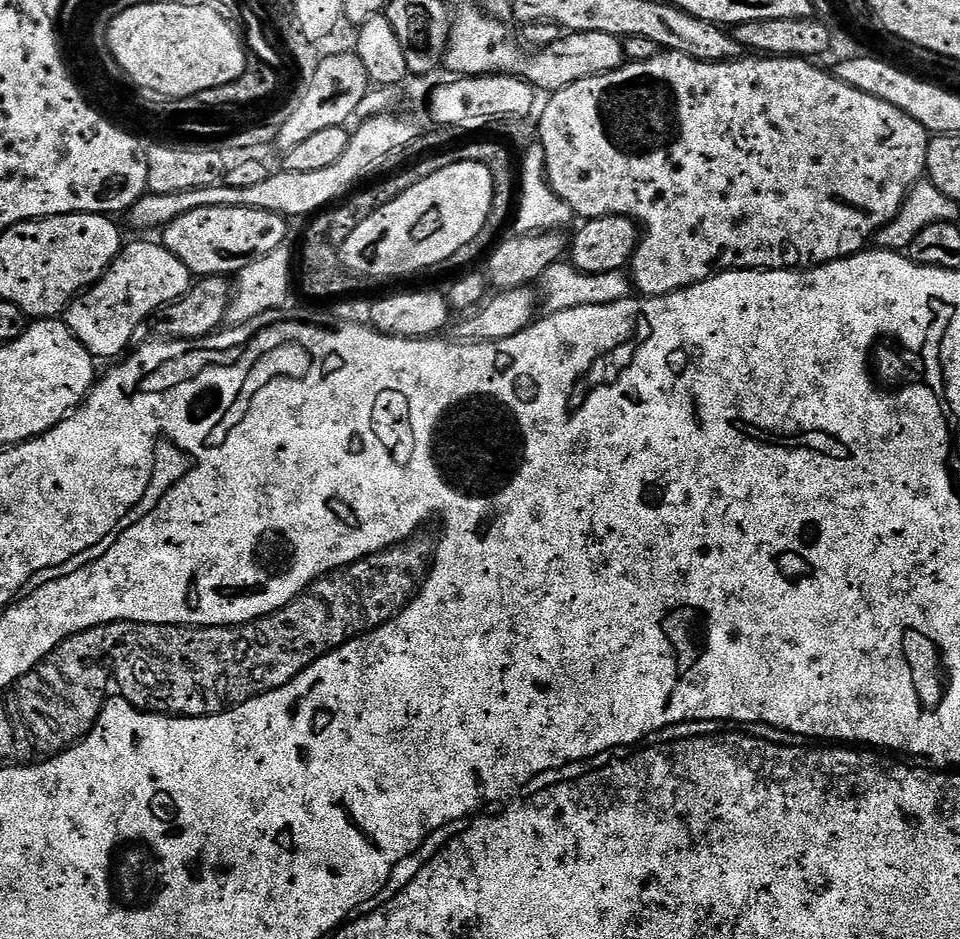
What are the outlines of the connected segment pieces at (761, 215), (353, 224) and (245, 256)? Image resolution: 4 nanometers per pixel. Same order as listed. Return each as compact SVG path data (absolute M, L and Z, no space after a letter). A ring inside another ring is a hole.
M667 50L661 51L660 55L650 58L646 62L626 62L618 70L598 74L590 78L582 78L562 90L551 93L547 97L548 105L544 108L544 113L538 116L538 142L544 147L544 161L546 162L546 175L548 184L558 194L558 198L565 200L571 206L573 213L580 218L591 218L593 216L629 216L635 220L642 229L640 245L636 247L635 254L632 255L630 265L630 279L635 291L640 296L668 296L672 292L677 292L683 288L689 288L692 284L701 284L703 280L709 280L717 272L730 272L737 268L758 268L761 270L803 270L809 265L829 264L835 260L841 260L847 256L852 256L855 252L865 251L869 247L870 241L875 237L876 232L886 226L898 215L901 206L908 199L909 192L921 183L925 175L926 150L930 133L928 129L922 127L917 120L910 118L902 110L890 106L890 102L882 102L870 94L862 94L862 90L854 90L854 86L846 86L831 71L819 68L819 63L813 62L808 58L799 56L761 56L759 54L749 55L747 58L739 60L723 60L721 64L711 64L690 58L686 54L678 54Z
M495 139L492 140L480 140L477 144L461 143L451 150L429 155L427 158L413 163L416 164L413 168L408 168L405 172L400 172L397 176L392 176L389 180L384 180L381 184L376 184L373 188L366 189L365 192L357 191L355 194L349 195L343 202L337 203L329 209L329 213L335 216L332 233L328 235L331 239L331 244L339 248L346 242L346 238L350 238L350 234L354 234L354 230L358 230L358 226L362 226L362 222L366 222L366 218L370 218L370 214L378 214L378 210L384 208L390 202L394 202L394 198L398 198L398 194L406 194L406 190L410 190L410 186L418 186L418 182L422 182L422 178L430 178L430 174L434 174L446 166L454 166L458 162L478 162L490 169L492 177L496 179L497 201L502 202L511 192L513 195L514 168L512 172L512 156L507 152L509 149L503 143L497 142Z
M199 208L190 210L190 214L182 214L174 222L170 222L162 232L162 243L169 248L184 265L191 270L193 277L206 276L231 277L239 274L255 260L262 259L274 250L285 247L288 236L289 221L285 217L274 214L270 210L246 210L245 208Z

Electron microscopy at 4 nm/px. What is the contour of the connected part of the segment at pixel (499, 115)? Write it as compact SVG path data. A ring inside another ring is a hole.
M497 74L494 76L466 76L453 79L453 84L444 84L432 92L432 101L428 108L432 111L432 124L449 124L468 130L475 120L491 122L511 116L532 116L532 107L536 104L537 89L527 80L515 74Z

